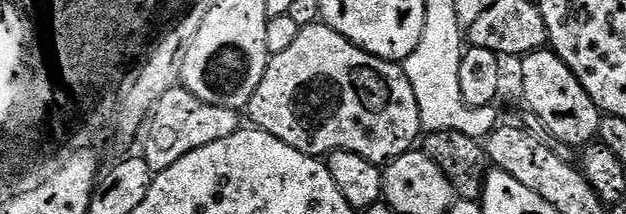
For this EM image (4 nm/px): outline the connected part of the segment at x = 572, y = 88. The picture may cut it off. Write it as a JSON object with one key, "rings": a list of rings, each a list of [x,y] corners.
{"rings":[[[549,48],[521,58],[518,73],[522,76],[522,97],[526,105],[538,116],[538,121],[558,141],[566,145],[585,146],[595,140],[600,110],[586,94],[584,87],[574,78],[574,72]]]}

